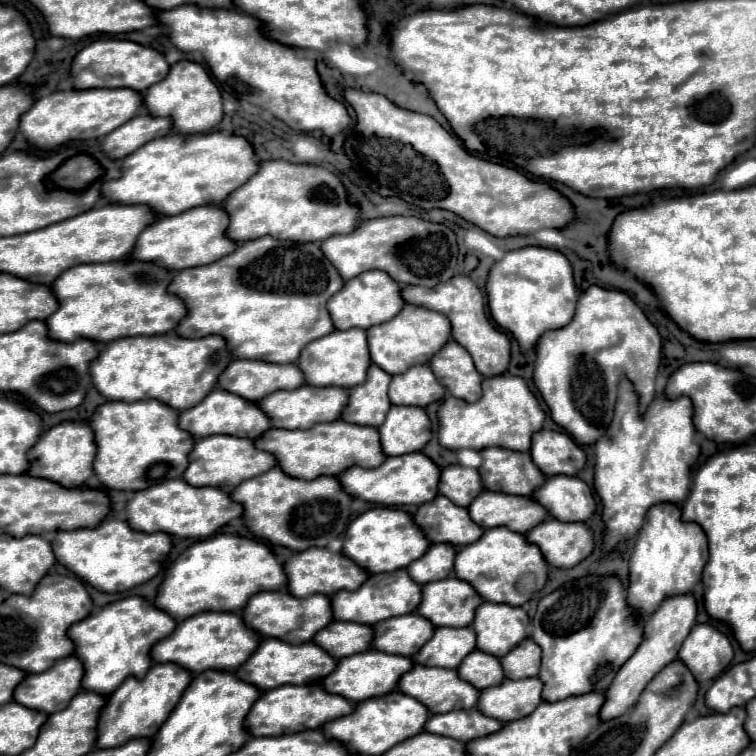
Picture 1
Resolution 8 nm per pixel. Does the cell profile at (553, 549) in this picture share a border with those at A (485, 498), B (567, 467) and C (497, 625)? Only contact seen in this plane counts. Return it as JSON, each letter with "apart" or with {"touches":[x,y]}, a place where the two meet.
{"A":{"touches":[537,524]},"B":"apart","C":"apart"}

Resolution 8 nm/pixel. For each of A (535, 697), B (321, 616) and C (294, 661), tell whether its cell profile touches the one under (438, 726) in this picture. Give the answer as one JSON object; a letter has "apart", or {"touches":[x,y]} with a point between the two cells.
{"A":{"touches":[489,716]},"B":"apart","C":"apart"}

